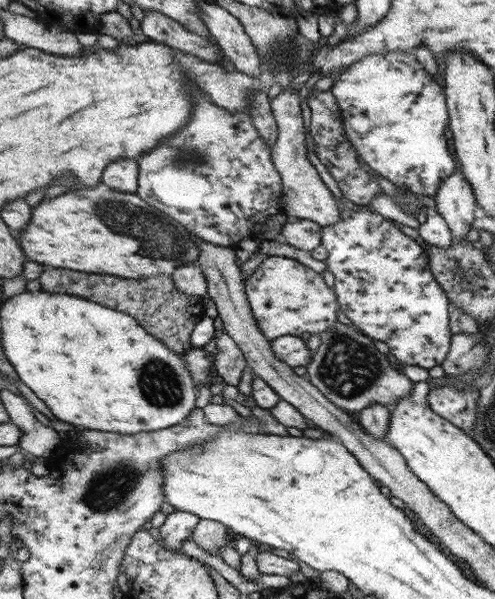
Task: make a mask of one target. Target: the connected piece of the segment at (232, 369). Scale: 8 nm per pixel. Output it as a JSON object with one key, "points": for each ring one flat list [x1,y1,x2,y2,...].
{"points":[[219,333,216,337,217,352,214,363,218,376,229,385,238,387,240,384,247,358,239,343,229,334]]}

